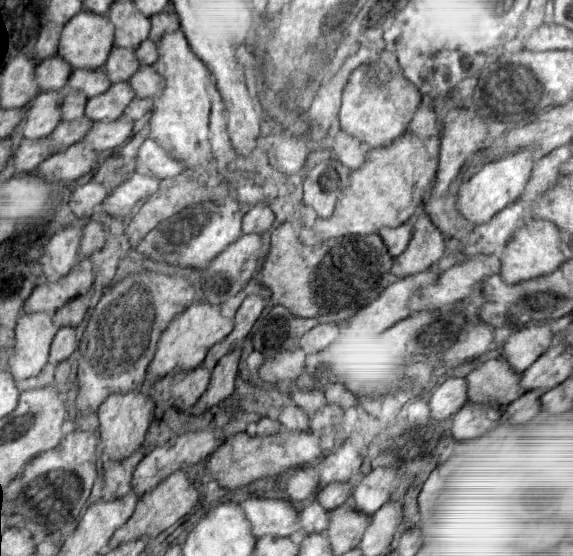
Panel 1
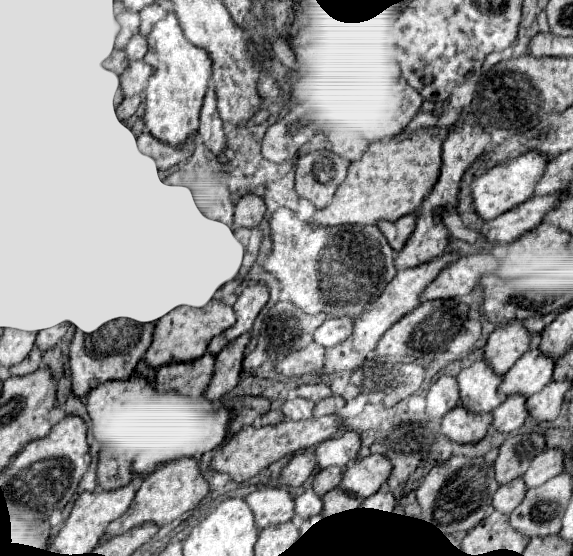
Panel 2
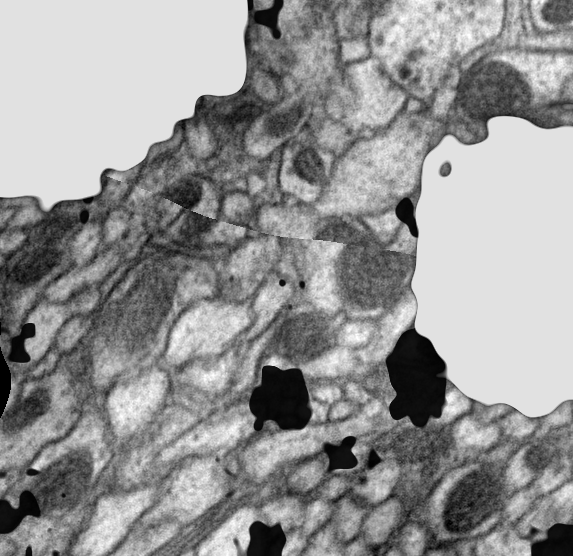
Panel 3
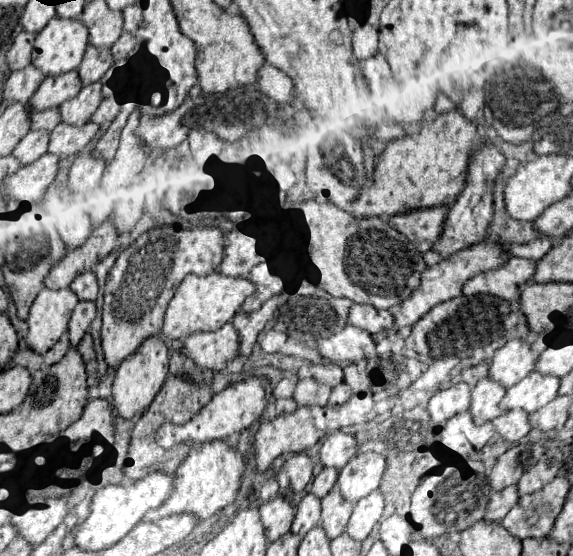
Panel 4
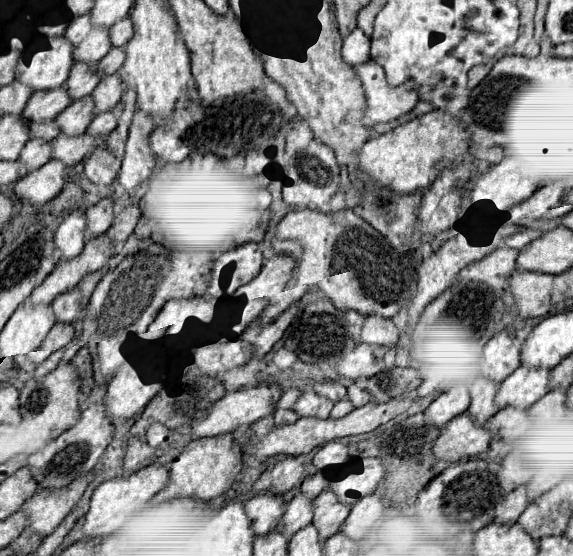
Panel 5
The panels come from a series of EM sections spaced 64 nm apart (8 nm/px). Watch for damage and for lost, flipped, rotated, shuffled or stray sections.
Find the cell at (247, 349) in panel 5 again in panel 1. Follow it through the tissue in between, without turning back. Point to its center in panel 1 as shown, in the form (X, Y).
(184, 391)

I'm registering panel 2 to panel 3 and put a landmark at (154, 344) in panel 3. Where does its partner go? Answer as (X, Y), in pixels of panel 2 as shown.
(139, 340)

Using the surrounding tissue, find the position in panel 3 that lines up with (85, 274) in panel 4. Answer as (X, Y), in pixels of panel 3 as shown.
(91, 284)

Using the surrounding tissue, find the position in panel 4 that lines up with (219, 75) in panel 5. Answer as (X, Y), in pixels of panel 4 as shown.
(221, 65)

